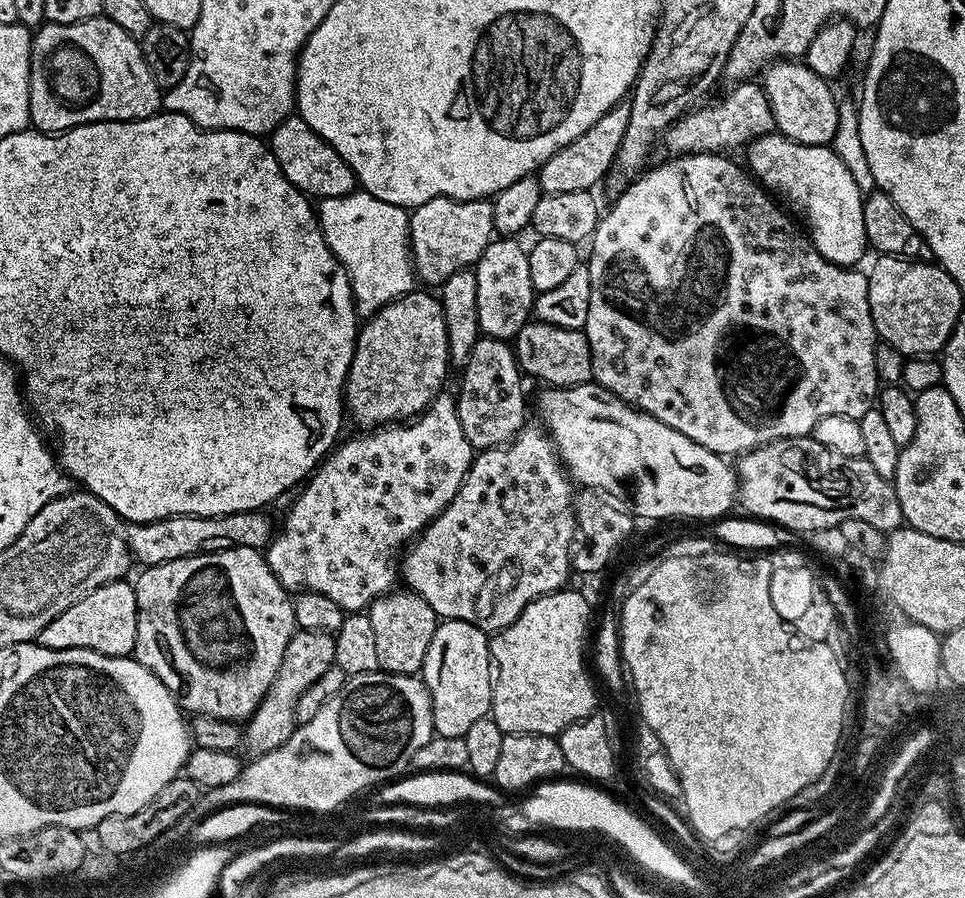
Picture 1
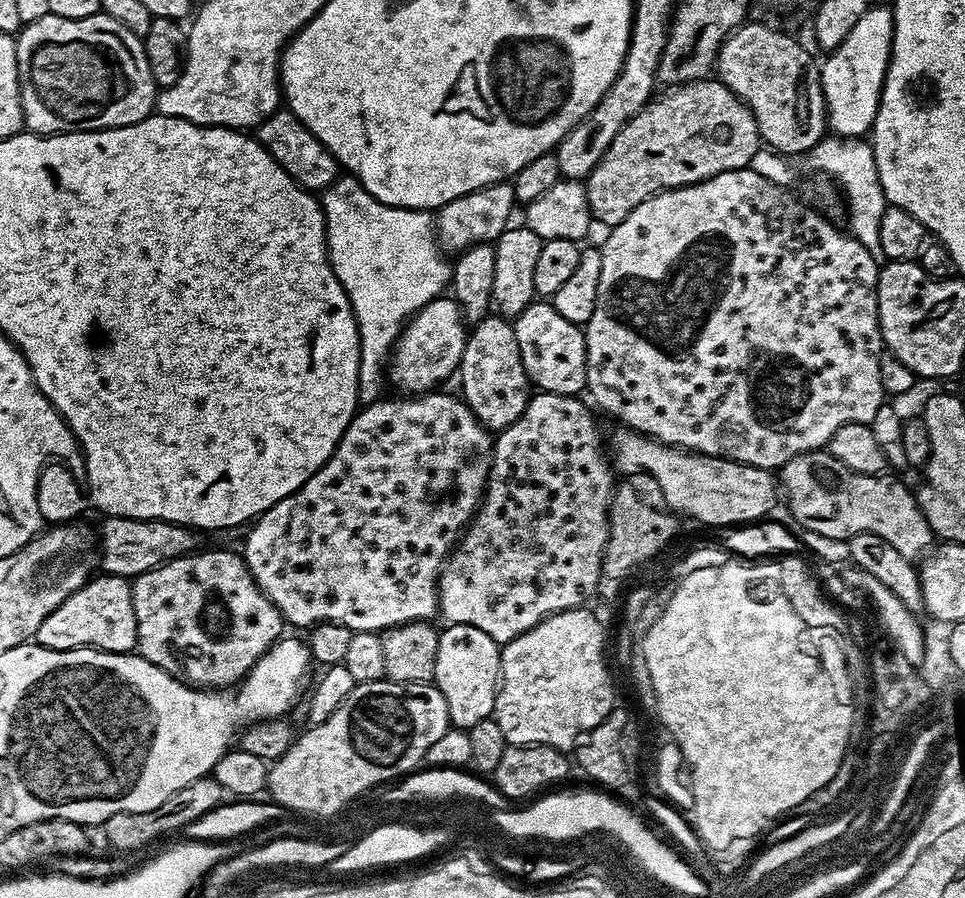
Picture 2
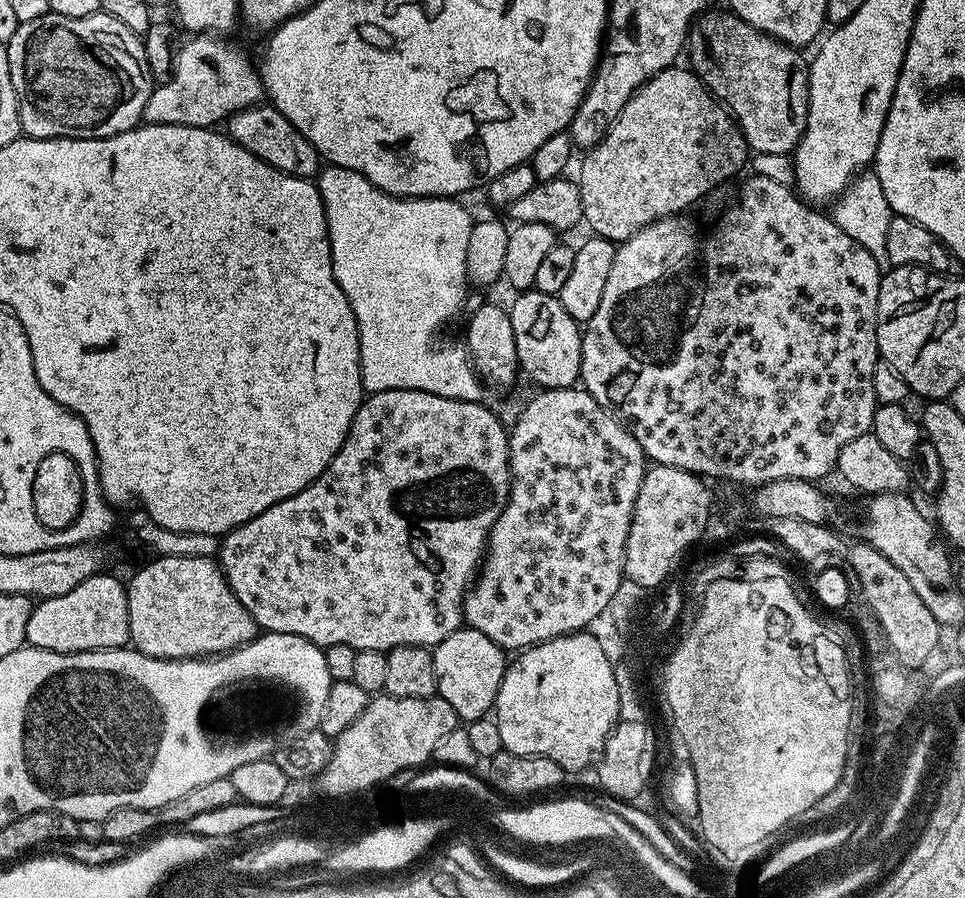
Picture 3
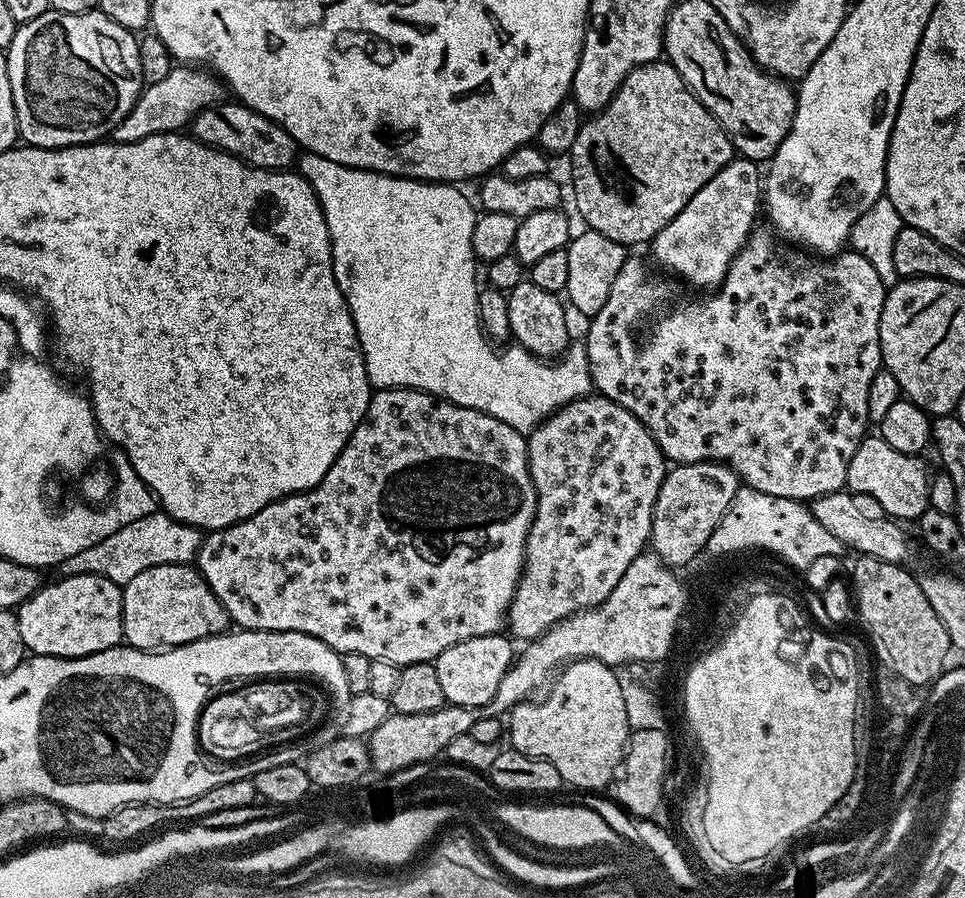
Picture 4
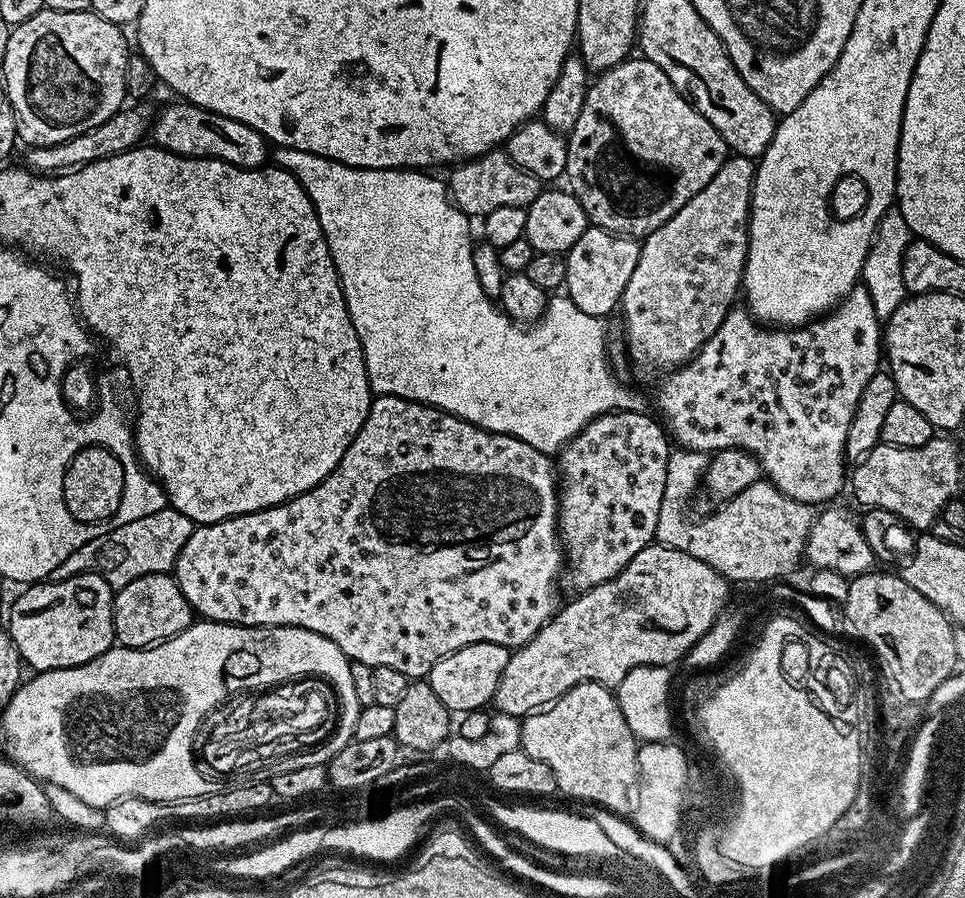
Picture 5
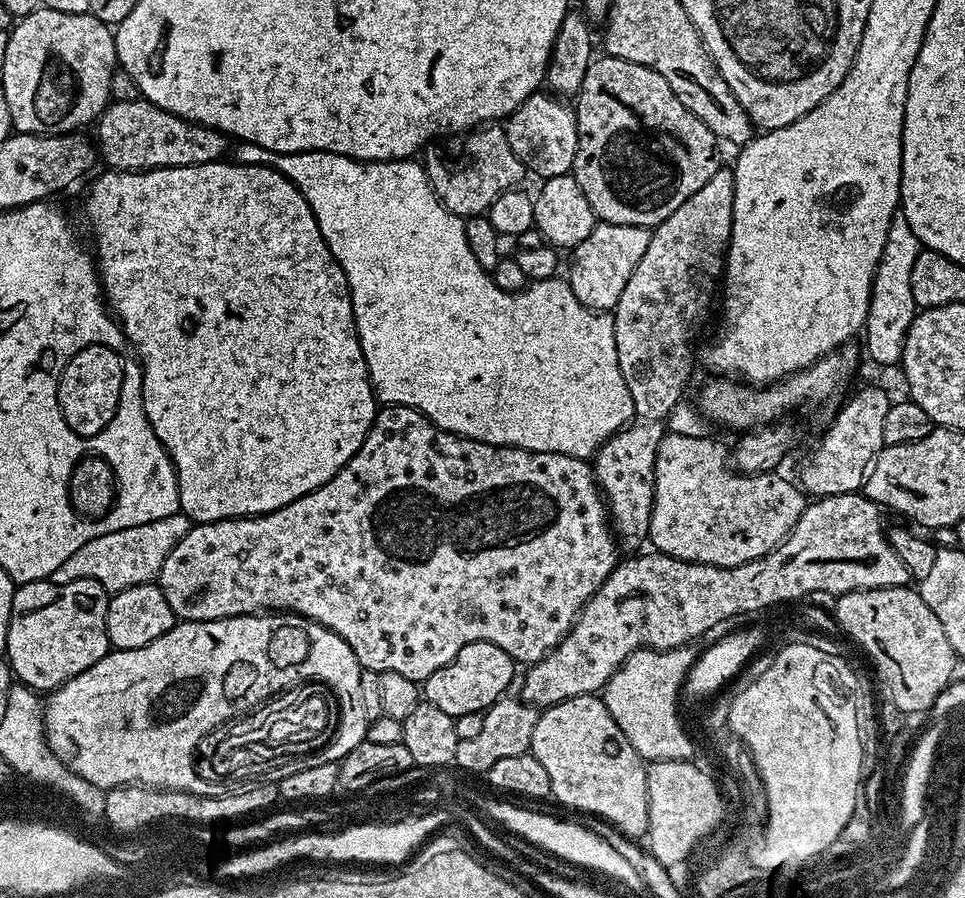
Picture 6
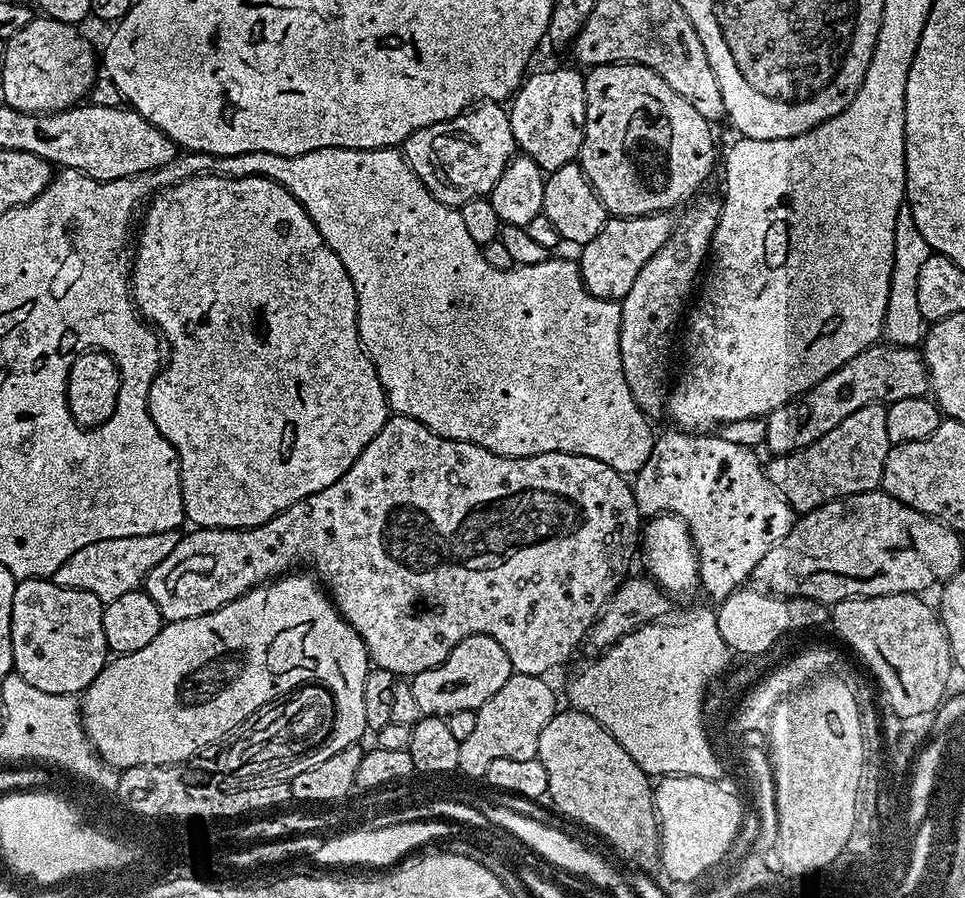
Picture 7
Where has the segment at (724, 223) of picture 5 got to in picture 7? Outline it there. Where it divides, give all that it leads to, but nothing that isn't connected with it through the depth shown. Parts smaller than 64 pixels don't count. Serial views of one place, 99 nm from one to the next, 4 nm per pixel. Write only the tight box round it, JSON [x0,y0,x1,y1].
[619,195,722,420]

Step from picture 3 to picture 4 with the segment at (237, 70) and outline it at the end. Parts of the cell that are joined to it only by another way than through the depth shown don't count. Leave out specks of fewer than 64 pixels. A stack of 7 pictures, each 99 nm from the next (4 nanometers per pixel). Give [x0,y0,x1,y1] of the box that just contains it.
[111,66,225,144]

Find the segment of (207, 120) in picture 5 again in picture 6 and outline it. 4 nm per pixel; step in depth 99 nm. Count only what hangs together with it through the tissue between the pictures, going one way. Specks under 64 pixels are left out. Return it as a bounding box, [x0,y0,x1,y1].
[94,98,230,172]

